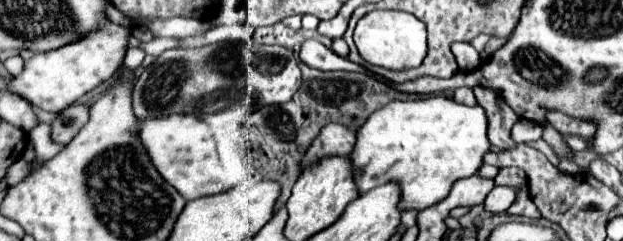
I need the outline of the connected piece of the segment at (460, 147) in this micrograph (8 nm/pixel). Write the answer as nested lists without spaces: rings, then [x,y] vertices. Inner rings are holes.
[[[434,95],[414,101],[392,101],[378,113],[372,113],[370,121],[358,129],[358,141],[350,159],[360,195],[382,183],[398,181],[402,189],[400,209],[422,211],[442,201],[454,181],[476,175],[488,151],[488,117],[484,109]]]

